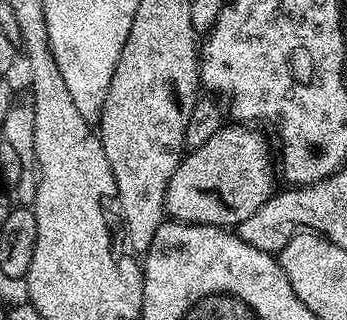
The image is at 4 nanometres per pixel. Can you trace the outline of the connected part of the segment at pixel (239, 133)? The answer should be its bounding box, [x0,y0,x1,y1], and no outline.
[166,122,276,230]

